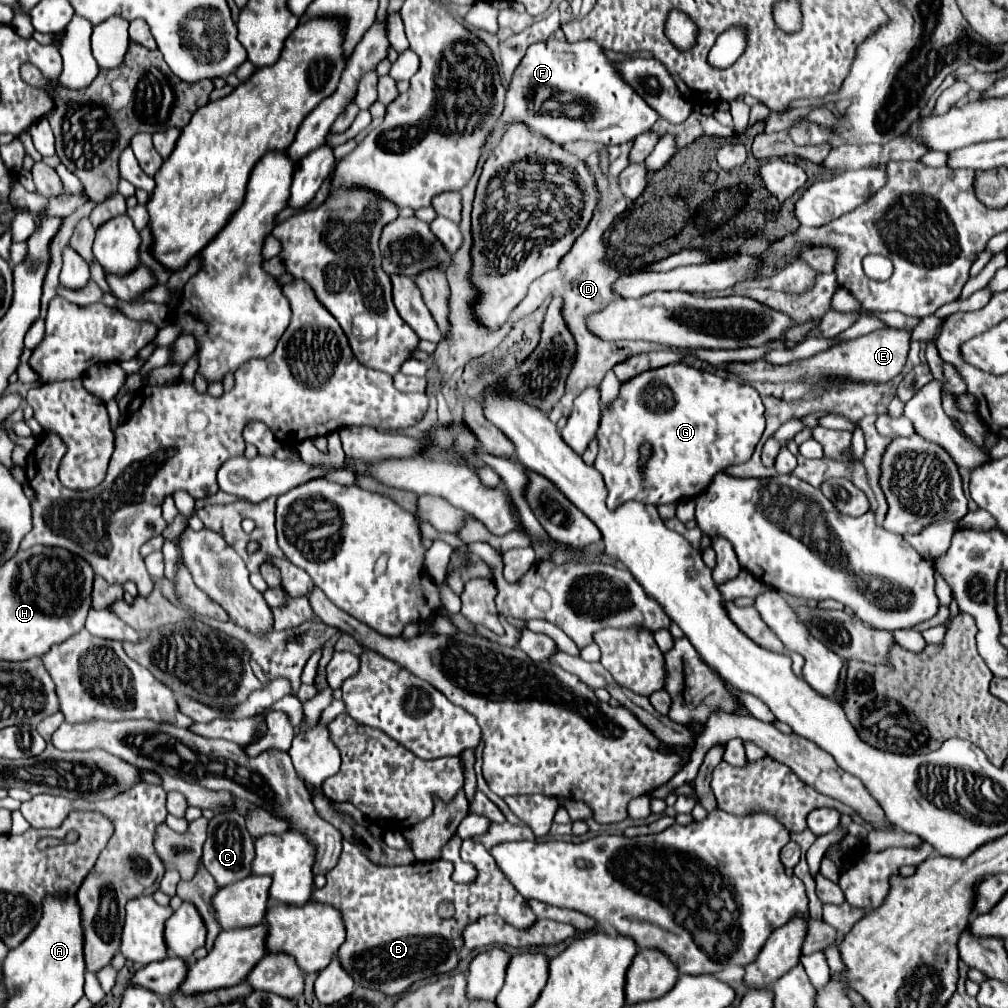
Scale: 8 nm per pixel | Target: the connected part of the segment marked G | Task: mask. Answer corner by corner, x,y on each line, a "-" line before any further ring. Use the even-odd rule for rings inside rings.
682,362
668,364
656,370
638,374
622,384
612,410
602,412
598,438
598,456
594,466
604,476
608,486
608,506
614,510
622,502
638,500
644,504
670,504
686,498
696,498
706,490
718,472
724,472
732,464
750,460
764,430
764,404
758,390
742,380
720,378
712,372
686,366
-
648,442
652,446
650,456
642,462
640,446

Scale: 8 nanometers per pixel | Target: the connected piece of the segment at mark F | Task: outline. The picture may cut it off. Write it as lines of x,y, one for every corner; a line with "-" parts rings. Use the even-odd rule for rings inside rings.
546,40
532,44
514,72
514,78
506,92
506,104
500,114
498,124
486,140
484,152
488,154
494,144
494,134
502,132
514,122
526,124
534,134
544,136
556,144
572,140
590,140
600,144
622,144
634,140
638,134
650,132
658,114
616,74
614,64
604,56
602,48
592,42
566,42
566,40
-
566,100
578,100
584,110
578,116
572,110
562,108

